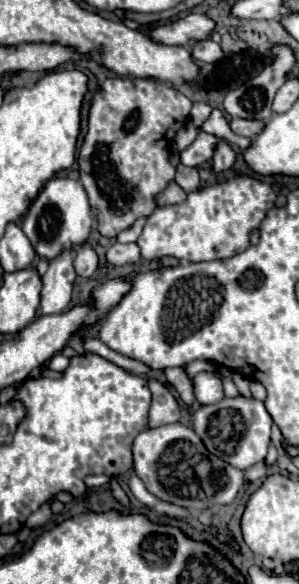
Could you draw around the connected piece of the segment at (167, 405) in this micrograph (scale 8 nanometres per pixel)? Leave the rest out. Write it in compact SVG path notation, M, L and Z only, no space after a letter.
M155 380L149 382L149 388L153 392L153 404L151 404L151 410L149 410L149 424L147 426L159 428L159 426L177 422L181 412L179 412L177 400L169 394L169 390Z

